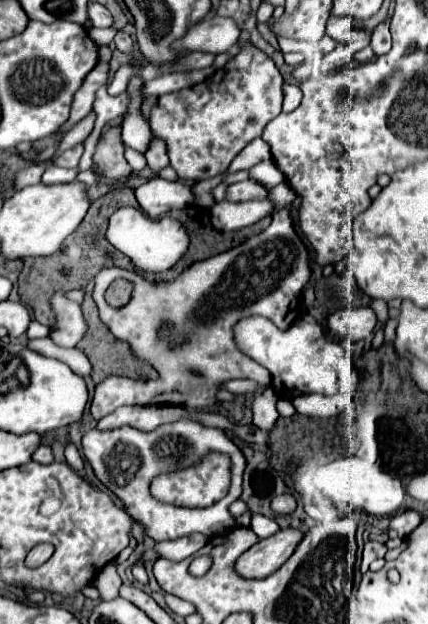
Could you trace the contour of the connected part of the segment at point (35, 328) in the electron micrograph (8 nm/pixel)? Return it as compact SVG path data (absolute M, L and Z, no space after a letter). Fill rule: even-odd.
M32 319L32 321L30 321L28 331L26 331L28 339L34 339L34 337L48 337L48 333L50 333L50 327L46 327L46 325L38 323L36 319Z

